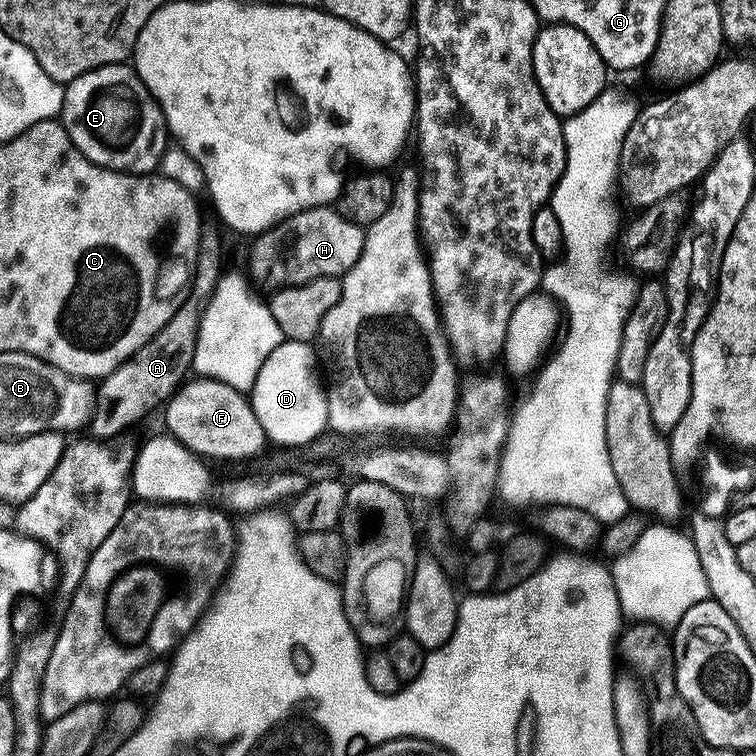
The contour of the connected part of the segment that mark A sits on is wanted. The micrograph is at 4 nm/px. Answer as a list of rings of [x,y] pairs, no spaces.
[[[184,308],[174,310],[174,318],[170,318],[170,322],[166,322],[150,342],[146,342],[146,346],[139,348],[126,363],[119,364],[109,376],[99,381],[90,421],[91,435],[95,439],[106,442],[117,437],[114,435],[138,423],[146,412],[167,405],[177,388],[185,383],[184,371],[192,368],[196,349],[196,328],[187,328],[183,324],[185,314]]]

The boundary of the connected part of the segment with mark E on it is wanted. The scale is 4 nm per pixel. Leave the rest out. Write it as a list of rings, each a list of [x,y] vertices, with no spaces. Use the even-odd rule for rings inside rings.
[[[127,63],[102,66],[71,80],[64,88],[62,123],[74,146],[86,159],[112,172],[131,172],[133,176],[155,173],[160,167],[165,148],[170,144],[170,133],[164,123],[164,111],[141,82],[135,67]]]

